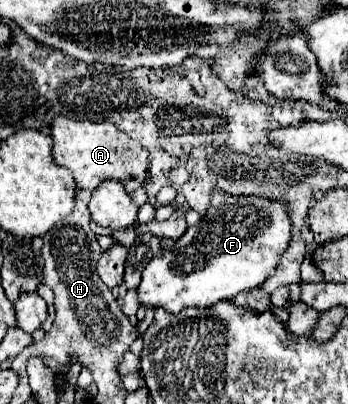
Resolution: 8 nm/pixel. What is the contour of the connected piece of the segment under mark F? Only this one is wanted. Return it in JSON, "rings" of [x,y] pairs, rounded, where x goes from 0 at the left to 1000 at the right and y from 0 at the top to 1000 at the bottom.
{"rings":[[[609,478],[609,502],[598,527],[575,542],[563,562],[506,597],[483,621],[454,626],[408,671],[408,696],[397,705],[397,745],[414,760],[471,760],[483,775],[517,775],[534,760],[609,760],[632,745],[655,745],[684,725],[741,715],[764,686],[776,686],[833,601],[833,542],[822,532],[816,498],[776,498],[753,488],[667,488],[649,478]]]}

